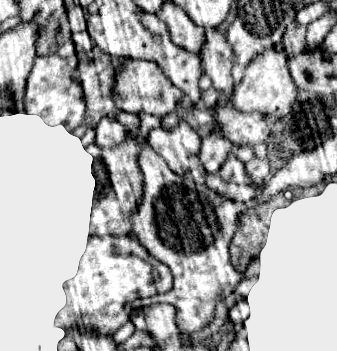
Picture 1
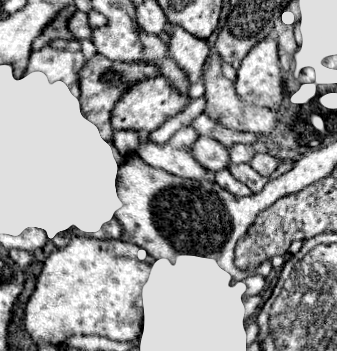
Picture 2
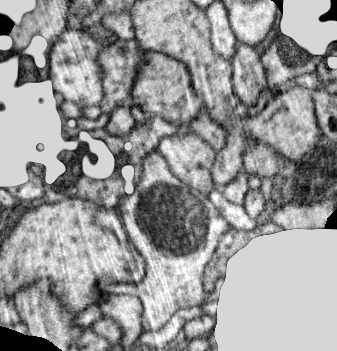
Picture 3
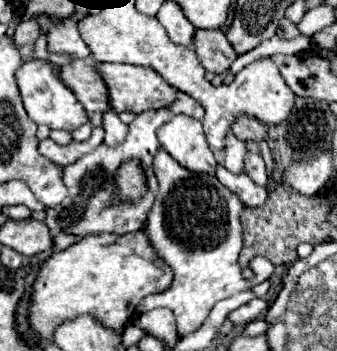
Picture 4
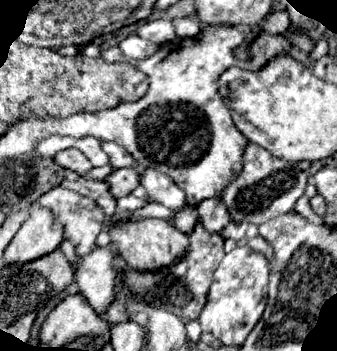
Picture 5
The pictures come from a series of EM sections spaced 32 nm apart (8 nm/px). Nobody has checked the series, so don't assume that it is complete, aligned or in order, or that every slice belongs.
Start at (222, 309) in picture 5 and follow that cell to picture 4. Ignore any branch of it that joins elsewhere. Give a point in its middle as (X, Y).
(48, 102)

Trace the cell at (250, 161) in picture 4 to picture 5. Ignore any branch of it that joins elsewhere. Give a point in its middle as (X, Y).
(72, 157)

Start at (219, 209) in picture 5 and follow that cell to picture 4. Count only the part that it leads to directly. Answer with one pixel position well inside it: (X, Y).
(114, 130)

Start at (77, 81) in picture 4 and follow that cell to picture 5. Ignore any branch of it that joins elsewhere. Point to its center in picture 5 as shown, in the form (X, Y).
(181, 289)

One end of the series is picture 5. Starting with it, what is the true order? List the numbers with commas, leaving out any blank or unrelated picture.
5, 2, 1, 3, 4

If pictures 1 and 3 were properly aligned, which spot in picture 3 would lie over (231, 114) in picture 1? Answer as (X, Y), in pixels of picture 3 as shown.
(251, 136)

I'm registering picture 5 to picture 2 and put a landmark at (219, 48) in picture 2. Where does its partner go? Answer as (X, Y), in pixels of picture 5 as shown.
(65, 276)

